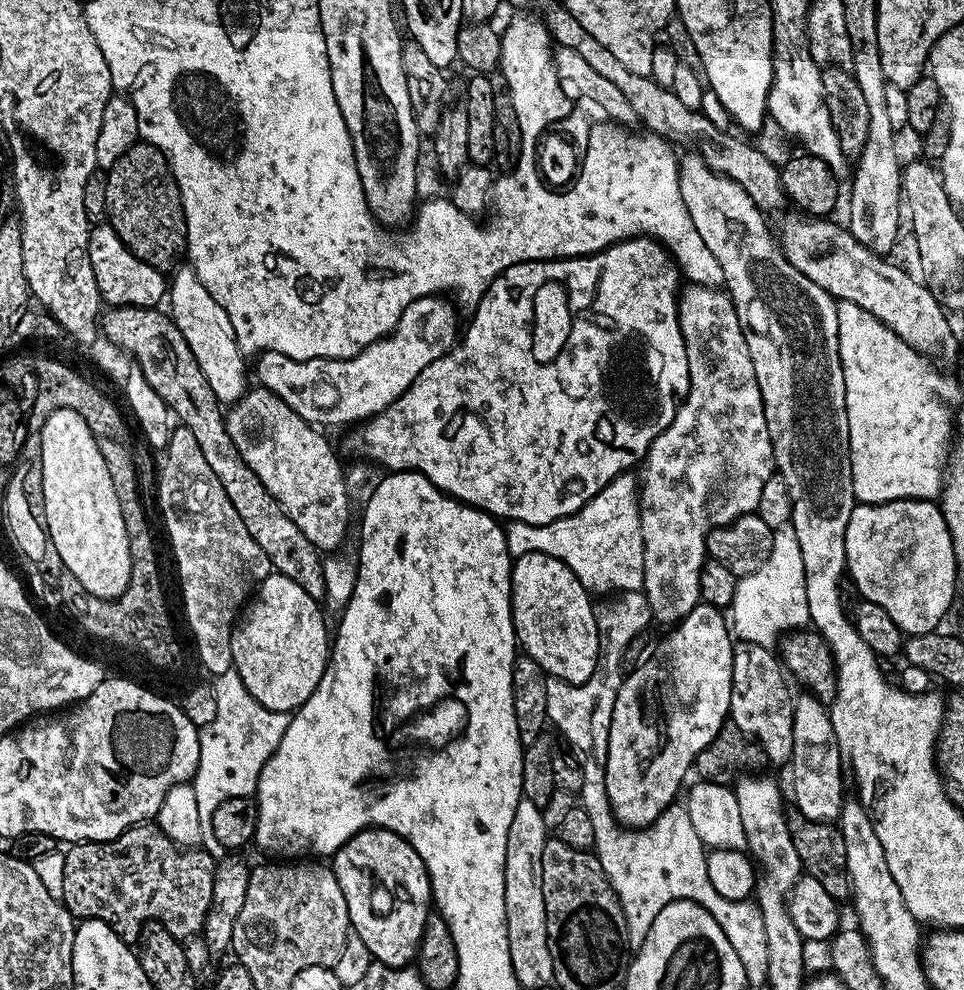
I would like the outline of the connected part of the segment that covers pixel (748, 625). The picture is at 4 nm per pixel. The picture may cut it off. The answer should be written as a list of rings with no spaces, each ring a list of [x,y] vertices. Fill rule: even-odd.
[[[785,526],[773,531],[770,554],[756,572],[739,577],[734,590],[734,602],[730,609],[730,628],[737,641],[746,644],[760,644],[772,648],[785,634],[809,627],[808,603],[806,602],[806,578],[800,567],[800,553],[794,547],[791,527]]]

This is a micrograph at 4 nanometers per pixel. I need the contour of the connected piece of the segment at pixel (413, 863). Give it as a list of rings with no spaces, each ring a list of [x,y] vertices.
[[[365,828],[363,832],[357,832],[349,835],[348,840],[344,845],[335,849],[334,855],[330,860],[330,867],[335,872],[338,878],[338,886],[342,886],[342,894],[346,898],[346,906],[348,907],[348,922],[351,931],[358,934],[358,937],[366,944],[366,949],[369,950],[369,954],[373,961],[378,963],[384,963],[388,967],[394,968],[406,968],[409,967],[415,961],[417,952],[420,951],[420,939],[424,933],[424,927],[426,926],[426,918],[430,914],[430,909],[433,907],[434,901],[432,898],[432,883],[428,881],[428,871],[426,866],[422,862],[422,858],[419,854],[410,847],[408,841],[403,840],[401,836],[396,832],[391,832],[388,828]]]

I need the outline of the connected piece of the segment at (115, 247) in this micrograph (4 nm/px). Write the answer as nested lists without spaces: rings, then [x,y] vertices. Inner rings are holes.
[[[100,222],[91,229],[89,234],[90,264],[97,279],[101,301],[108,306],[123,306],[126,308],[154,308],[166,296],[165,273],[154,270],[154,266],[146,266],[139,260],[114,234],[111,224]]]

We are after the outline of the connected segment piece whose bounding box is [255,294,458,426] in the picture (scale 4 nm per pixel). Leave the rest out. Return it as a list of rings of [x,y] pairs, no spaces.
[[[437,294],[423,296],[410,302],[410,306],[406,306],[402,318],[398,318],[392,332],[389,332],[387,336],[381,336],[379,340],[366,346],[366,350],[362,350],[357,356],[351,356],[349,360],[327,360],[326,358],[291,360],[286,354],[261,352],[255,357],[256,376],[260,379],[257,380],[259,387],[271,390],[278,398],[282,398],[282,402],[286,402],[286,406],[290,406],[290,410],[294,410],[294,414],[298,414],[307,424],[313,426],[352,423],[355,425],[369,416],[376,416],[377,413],[386,410],[386,406],[390,406],[390,402],[394,402],[402,394],[406,394],[408,387],[416,381],[422,370],[426,370],[426,366],[430,366],[430,362],[442,358],[456,347],[458,343],[457,309],[454,307],[453,301],[449,300],[443,295]]]

